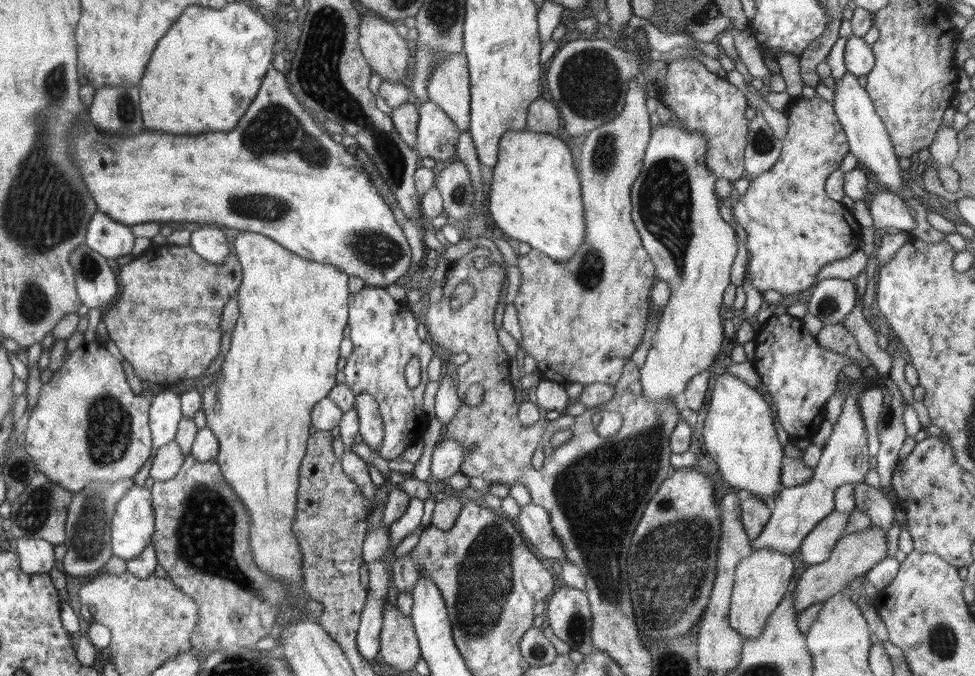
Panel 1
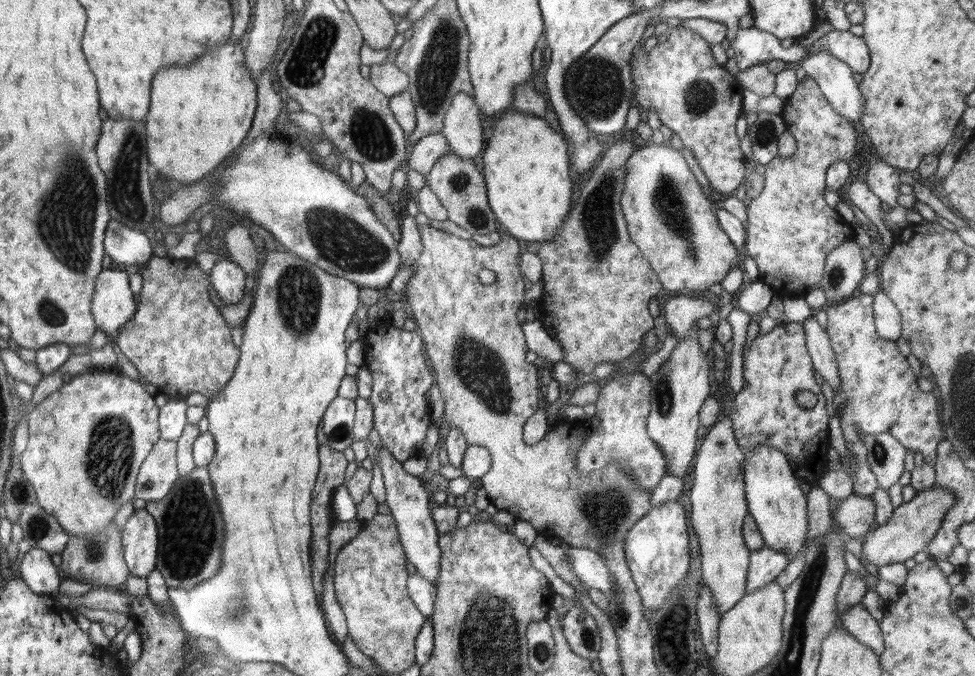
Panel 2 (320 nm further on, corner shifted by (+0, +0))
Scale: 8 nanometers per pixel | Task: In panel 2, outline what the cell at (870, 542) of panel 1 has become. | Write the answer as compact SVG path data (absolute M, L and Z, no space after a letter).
M933 485L918 492L912 500L903 502L894 509L890 521L880 524L873 533L868 532L864 536L862 560L880 568L880 566L902 565L916 556L916 553L926 552L928 543L940 529L940 524L954 503L955 496L952 491L940 485Z

